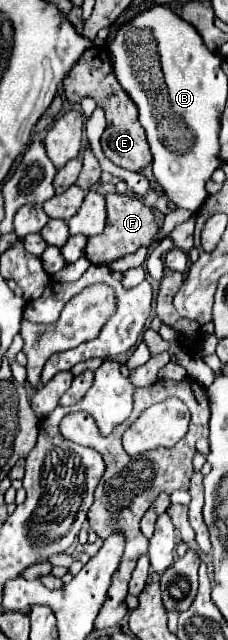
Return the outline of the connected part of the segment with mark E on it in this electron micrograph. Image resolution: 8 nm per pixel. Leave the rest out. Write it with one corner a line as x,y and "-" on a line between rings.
94,45
82,53
82,57
78,59
78,65
74,65
68,77
64,77
64,93
66,93
66,99
74,103
80,103
82,97
94,97
96,103
102,105
102,109
106,111
106,121
108,121
100,141
102,153
114,165
122,169
130,169
130,171
142,171
146,165
152,163
152,153
146,141
146,133
142,125
138,123
138,109
134,101
128,97
128,93
120,89
120,83
116,81
112,73
112,59
106,45

